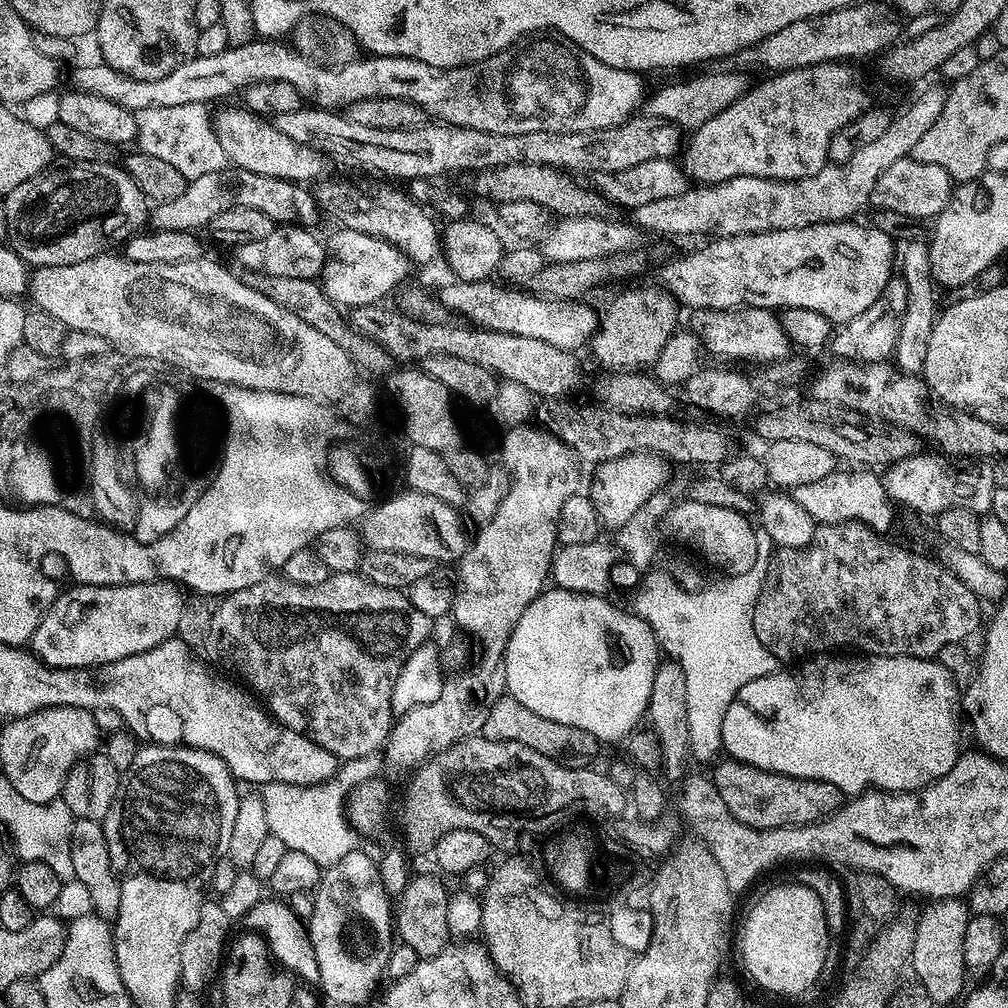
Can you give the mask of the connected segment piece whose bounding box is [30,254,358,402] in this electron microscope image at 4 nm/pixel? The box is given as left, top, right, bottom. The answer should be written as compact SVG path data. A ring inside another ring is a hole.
M105 254L70 266L46 266L31 273L31 296L35 307L54 314L68 329L102 334L117 352L160 358L189 371L200 382L213 380L259 392L304 396L310 402L340 402L358 380L356 364L337 343L244 285L235 271L207 258L181 264L147 264L130 262L120 254Z

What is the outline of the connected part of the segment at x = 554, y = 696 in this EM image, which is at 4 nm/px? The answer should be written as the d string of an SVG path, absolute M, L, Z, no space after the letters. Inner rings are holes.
M549 587L534 598L534 602L530 602L530 606L526 606L526 610L522 614L522 618L518 618L518 626L514 626L514 630L508 639L508 648L504 651L502 661L502 680L506 685L507 695L515 698L518 702L522 702L522 706L526 706L526 710L534 710L534 714L542 714L542 718L550 718L554 722L566 722L570 726L578 726L578 730L588 733L589 736L596 737L597 741L616 740L623 741L629 732L637 727L639 720L645 719L648 710L648 699L650 698L650 690L654 686L654 674L658 667L658 645L656 636L652 633L652 628L648 625L647 620L633 614L631 611L623 612L620 608L615 608L611 604L610 599L603 595L588 595L584 592L571 592L568 589Z

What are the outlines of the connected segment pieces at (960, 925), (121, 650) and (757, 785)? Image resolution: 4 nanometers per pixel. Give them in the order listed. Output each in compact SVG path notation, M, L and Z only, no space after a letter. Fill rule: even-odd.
M963 899L937 900L927 905L924 917L915 921L916 937L910 968L916 971L919 987L938 1006L952 1004L965 995L964 959L962 958L962 942L966 939L966 926L970 917L970 909Z
M151 580L148 584L76 584L71 587L57 595L30 641L32 655L47 668L97 668L100 664L142 654L176 636L178 620L186 603L185 597L180 597L181 589L166 580Z
M731 758L721 759L715 768L716 773L711 773L710 779L718 794L722 794L722 802L726 802L730 814L734 814L738 822L752 828L793 828L799 824L816 824L846 803L845 792L830 782L783 776L749 764L739 764Z

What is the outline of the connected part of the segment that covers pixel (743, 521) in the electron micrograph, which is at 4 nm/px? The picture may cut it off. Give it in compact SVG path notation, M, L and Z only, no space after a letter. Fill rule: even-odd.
M691 498L681 499L668 513L666 528L673 532L684 544L693 544L704 551L704 556L712 564L721 568L721 573L737 576L746 574L750 566L760 556L760 547L756 541L757 529L747 520L743 511L722 506L706 506L694 502Z

